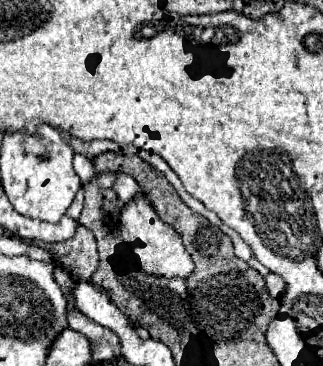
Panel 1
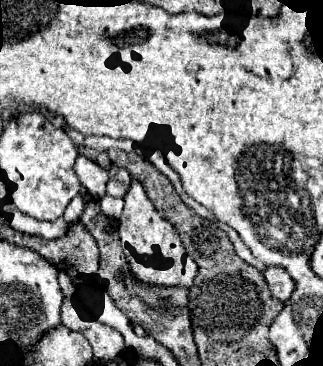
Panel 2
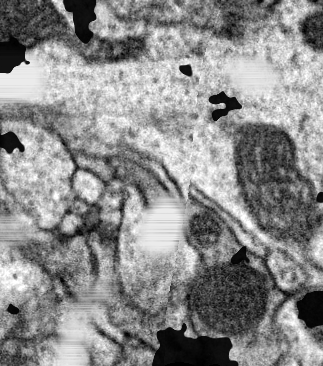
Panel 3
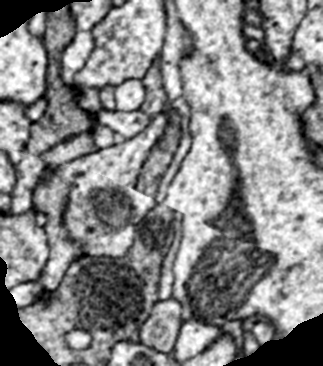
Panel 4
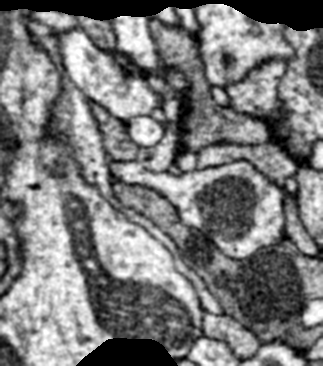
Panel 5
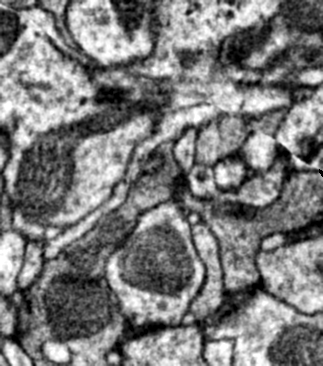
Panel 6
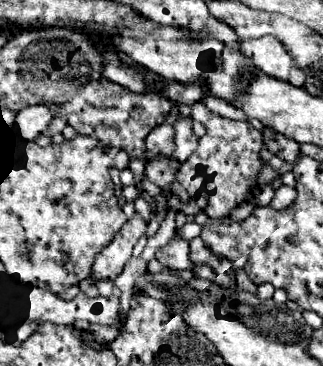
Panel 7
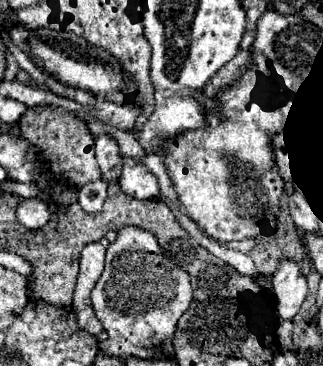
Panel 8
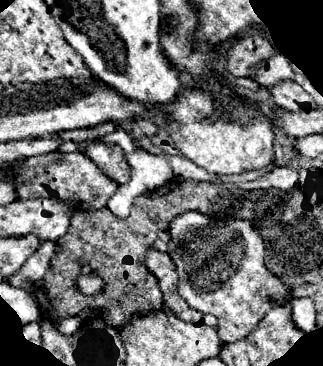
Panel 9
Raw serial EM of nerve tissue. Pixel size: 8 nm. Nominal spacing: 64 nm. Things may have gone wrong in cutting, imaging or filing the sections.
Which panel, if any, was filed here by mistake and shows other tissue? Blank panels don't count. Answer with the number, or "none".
7

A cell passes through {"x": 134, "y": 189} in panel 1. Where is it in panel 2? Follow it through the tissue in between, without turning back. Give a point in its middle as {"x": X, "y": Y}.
{"x": 119, "y": 182}

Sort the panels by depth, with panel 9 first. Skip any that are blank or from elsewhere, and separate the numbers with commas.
9, 8, 6, 5, 4, 3, 2, 1

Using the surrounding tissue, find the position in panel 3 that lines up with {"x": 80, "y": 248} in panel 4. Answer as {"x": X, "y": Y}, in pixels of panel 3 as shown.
{"x": 179, "y": 299}

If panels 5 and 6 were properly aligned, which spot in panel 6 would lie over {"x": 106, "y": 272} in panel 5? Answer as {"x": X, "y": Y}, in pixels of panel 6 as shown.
{"x": 84, "y": 141}

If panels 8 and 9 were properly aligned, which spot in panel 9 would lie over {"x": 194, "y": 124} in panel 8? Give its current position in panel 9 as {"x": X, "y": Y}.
{"x": 164, "y": 94}

